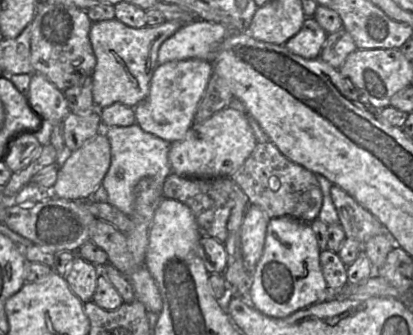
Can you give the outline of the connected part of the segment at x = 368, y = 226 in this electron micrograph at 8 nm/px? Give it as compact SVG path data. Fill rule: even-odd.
M332 185L330 195L346 238L363 245L371 237L387 233L385 226L373 214L340 187Z

